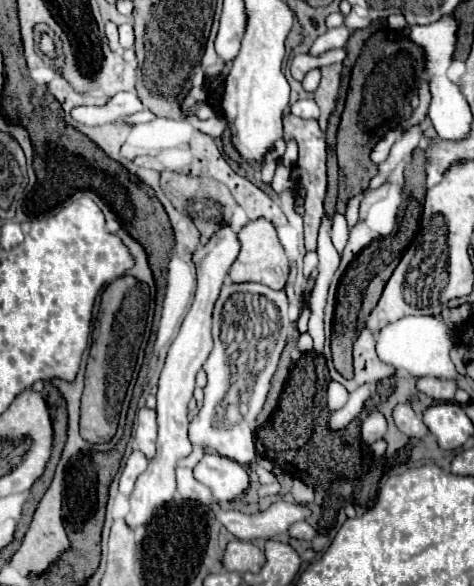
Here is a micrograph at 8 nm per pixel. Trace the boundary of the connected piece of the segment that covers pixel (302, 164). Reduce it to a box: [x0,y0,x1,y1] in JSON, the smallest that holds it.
[283,114,327,250]

